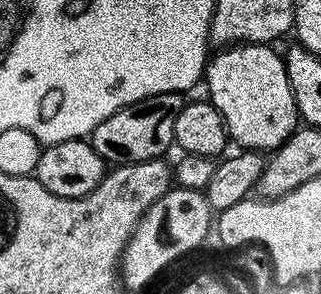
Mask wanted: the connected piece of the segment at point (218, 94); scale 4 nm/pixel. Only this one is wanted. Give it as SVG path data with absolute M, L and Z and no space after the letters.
M234 44L218 49L205 63L203 86L209 89L208 101L223 116L228 137L246 150L272 152L299 126L284 57L273 49L269 44Z

